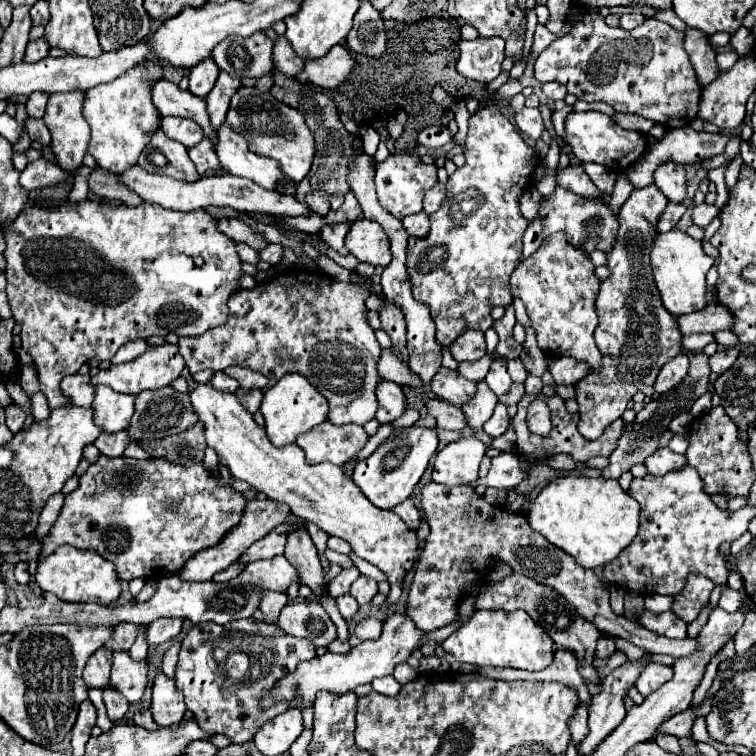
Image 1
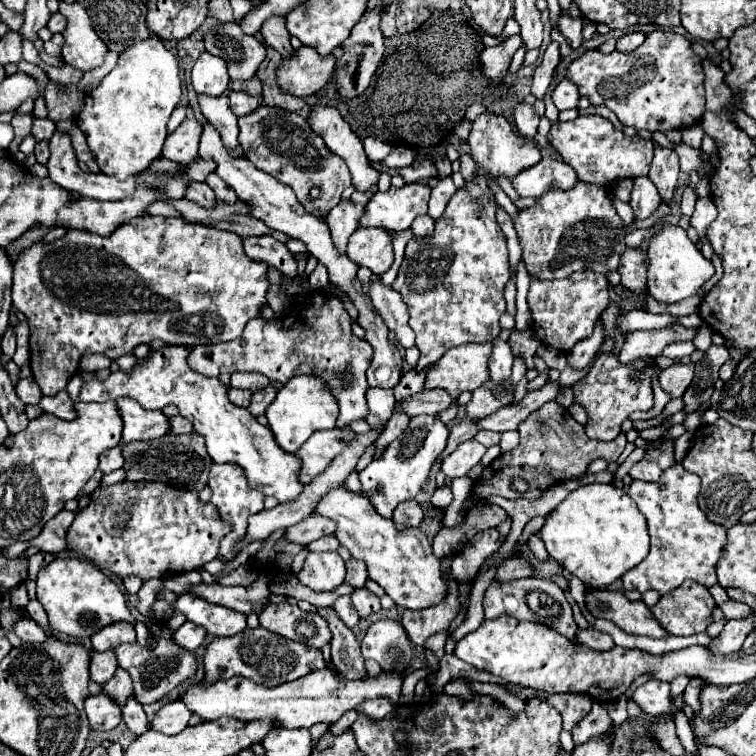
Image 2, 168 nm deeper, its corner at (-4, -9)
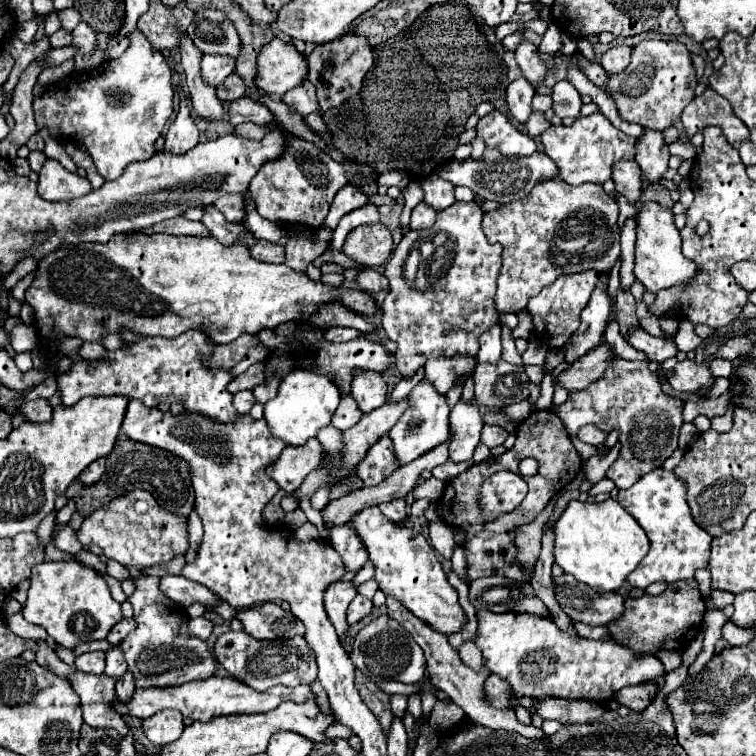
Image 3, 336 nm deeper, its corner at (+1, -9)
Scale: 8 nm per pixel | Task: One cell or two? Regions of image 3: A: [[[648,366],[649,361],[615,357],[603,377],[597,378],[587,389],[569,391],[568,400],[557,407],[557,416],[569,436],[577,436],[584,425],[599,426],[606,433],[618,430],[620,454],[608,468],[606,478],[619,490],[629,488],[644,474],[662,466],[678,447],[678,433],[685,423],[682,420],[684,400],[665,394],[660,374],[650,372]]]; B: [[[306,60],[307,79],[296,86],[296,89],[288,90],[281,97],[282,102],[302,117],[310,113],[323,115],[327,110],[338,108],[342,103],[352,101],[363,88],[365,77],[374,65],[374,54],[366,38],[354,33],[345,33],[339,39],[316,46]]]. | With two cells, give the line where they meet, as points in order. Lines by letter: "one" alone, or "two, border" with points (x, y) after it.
A: one
B: two, border (307, 78), (316, 92), (319, 112)

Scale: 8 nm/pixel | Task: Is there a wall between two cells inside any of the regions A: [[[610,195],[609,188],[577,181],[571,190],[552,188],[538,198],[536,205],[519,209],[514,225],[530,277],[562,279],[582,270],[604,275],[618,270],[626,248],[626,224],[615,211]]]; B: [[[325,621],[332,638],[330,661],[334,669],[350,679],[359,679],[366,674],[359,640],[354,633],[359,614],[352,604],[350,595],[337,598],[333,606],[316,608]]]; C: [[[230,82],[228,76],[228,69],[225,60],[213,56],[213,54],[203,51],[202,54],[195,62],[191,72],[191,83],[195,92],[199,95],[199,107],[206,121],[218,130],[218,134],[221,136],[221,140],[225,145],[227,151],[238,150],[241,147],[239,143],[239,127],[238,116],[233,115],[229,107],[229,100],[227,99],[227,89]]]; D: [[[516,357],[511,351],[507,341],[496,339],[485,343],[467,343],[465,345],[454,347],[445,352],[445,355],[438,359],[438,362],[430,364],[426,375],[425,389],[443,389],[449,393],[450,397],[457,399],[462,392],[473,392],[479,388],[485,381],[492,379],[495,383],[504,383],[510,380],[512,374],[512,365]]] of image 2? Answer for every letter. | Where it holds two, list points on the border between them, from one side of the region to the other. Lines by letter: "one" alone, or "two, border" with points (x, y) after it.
A: one
B: two, border (333, 606), (332, 608), (337, 615), (349, 627), (354, 629)
C: two, border (226, 94), (212, 96), (201, 93), (199, 95)
D: two, border (493, 341), (488, 359), (490, 378)

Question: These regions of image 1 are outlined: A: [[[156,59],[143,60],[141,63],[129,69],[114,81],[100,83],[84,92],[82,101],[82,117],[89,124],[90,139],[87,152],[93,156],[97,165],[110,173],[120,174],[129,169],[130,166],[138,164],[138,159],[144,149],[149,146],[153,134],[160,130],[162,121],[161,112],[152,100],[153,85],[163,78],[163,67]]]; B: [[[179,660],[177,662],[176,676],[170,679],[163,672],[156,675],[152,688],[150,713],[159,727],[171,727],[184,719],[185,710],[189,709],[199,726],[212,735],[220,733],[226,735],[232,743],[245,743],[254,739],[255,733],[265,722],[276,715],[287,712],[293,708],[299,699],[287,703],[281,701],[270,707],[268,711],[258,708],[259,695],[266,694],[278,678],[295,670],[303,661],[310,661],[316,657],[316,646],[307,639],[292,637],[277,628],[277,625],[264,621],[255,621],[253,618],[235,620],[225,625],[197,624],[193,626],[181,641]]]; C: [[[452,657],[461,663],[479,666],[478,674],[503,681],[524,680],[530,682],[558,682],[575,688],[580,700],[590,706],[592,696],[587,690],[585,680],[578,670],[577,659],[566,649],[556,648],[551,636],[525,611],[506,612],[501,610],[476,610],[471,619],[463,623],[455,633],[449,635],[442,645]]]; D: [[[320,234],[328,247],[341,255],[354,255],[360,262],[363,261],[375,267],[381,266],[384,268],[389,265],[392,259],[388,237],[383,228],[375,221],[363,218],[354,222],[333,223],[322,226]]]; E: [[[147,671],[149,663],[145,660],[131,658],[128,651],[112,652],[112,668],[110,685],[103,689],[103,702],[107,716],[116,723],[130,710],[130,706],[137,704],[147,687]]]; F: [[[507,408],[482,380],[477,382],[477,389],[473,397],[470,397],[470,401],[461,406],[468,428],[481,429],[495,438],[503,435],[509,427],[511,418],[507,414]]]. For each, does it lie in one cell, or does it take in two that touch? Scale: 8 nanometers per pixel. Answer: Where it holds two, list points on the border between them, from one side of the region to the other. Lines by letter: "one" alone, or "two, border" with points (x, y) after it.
A: one
B: two, border (174, 679), (181, 694), (186, 708)
C: two, border (556, 648), (551, 662), (538, 671), (512, 667), (489, 667), (487, 665), (480, 668)
D: two, border (352, 222), (343, 239), (344, 246), (349, 253)
E: two, border (109, 685), (112, 685), (125, 698), (129, 706)
F: two, border (498, 401), (491, 416), (482, 425), (482, 429)

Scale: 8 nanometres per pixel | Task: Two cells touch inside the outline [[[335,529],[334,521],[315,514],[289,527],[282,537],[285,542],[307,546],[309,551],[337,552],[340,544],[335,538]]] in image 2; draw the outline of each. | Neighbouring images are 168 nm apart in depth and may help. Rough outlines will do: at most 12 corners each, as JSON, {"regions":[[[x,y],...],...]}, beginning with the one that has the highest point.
{"regions":[[[315,514],[289,527],[285,542],[305,547],[334,534],[334,521]],[[334,534],[307,545],[309,551],[337,552],[340,544]]]}

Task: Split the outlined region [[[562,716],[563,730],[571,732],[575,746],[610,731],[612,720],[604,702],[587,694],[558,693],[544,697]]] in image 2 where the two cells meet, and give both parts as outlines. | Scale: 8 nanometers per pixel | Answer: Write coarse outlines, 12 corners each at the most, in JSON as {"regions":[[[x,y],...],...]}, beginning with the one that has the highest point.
{"regions":[[[558,693],[544,700],[562,716],[572,732],[589,714],[593,699],[587,694]],[[593,699],[571,732],[575,746],[610,731],[604,702]]]}

